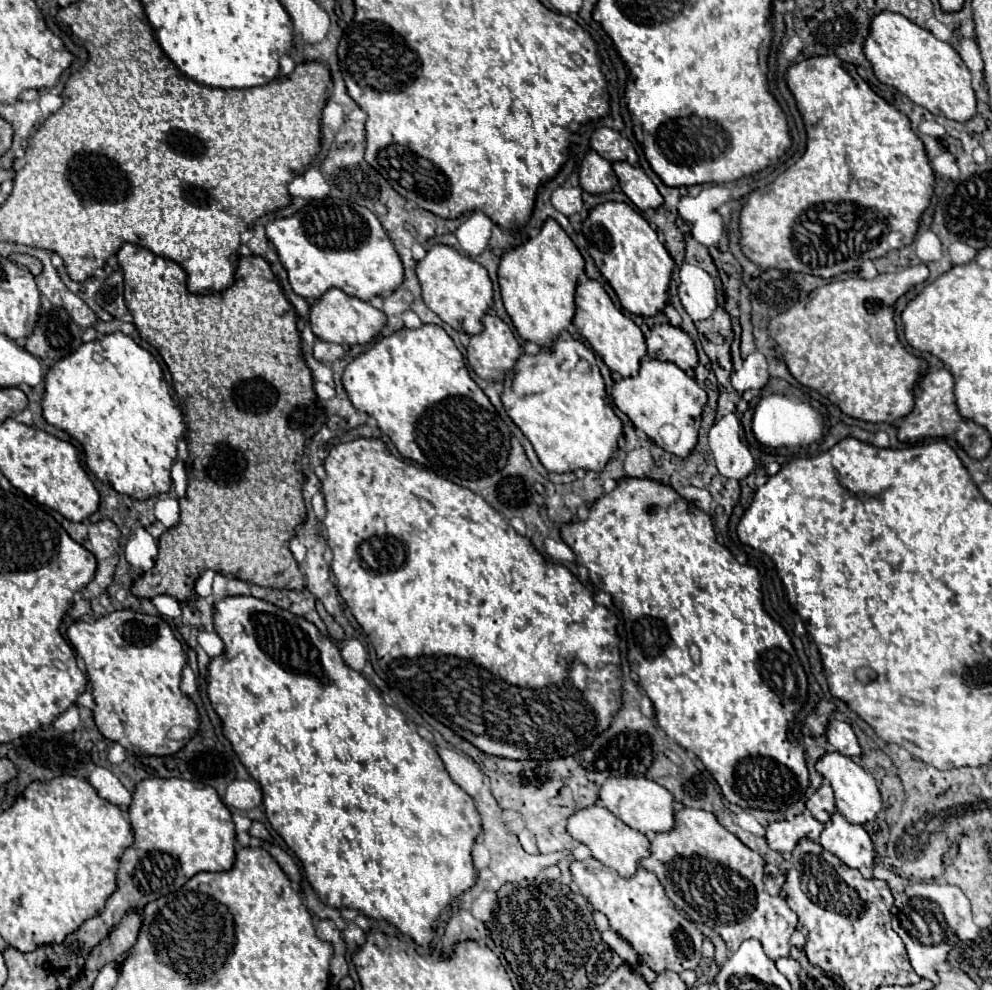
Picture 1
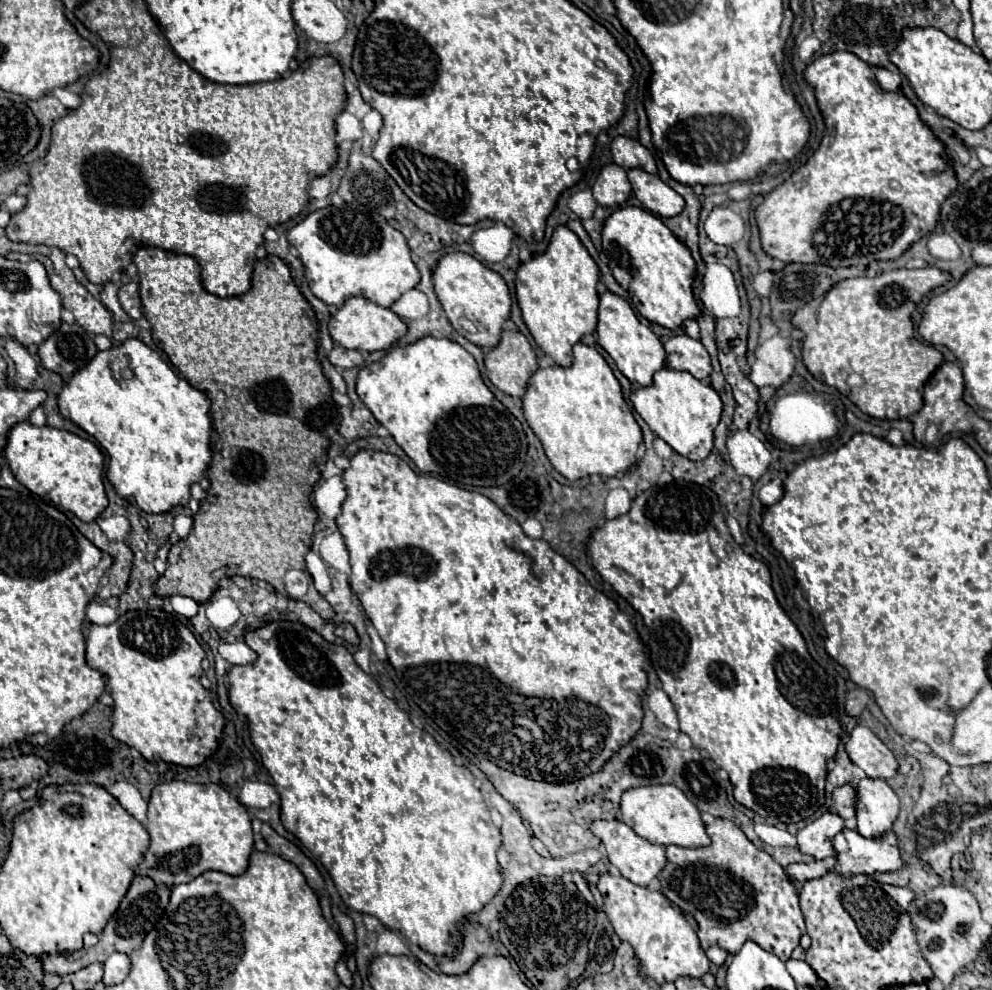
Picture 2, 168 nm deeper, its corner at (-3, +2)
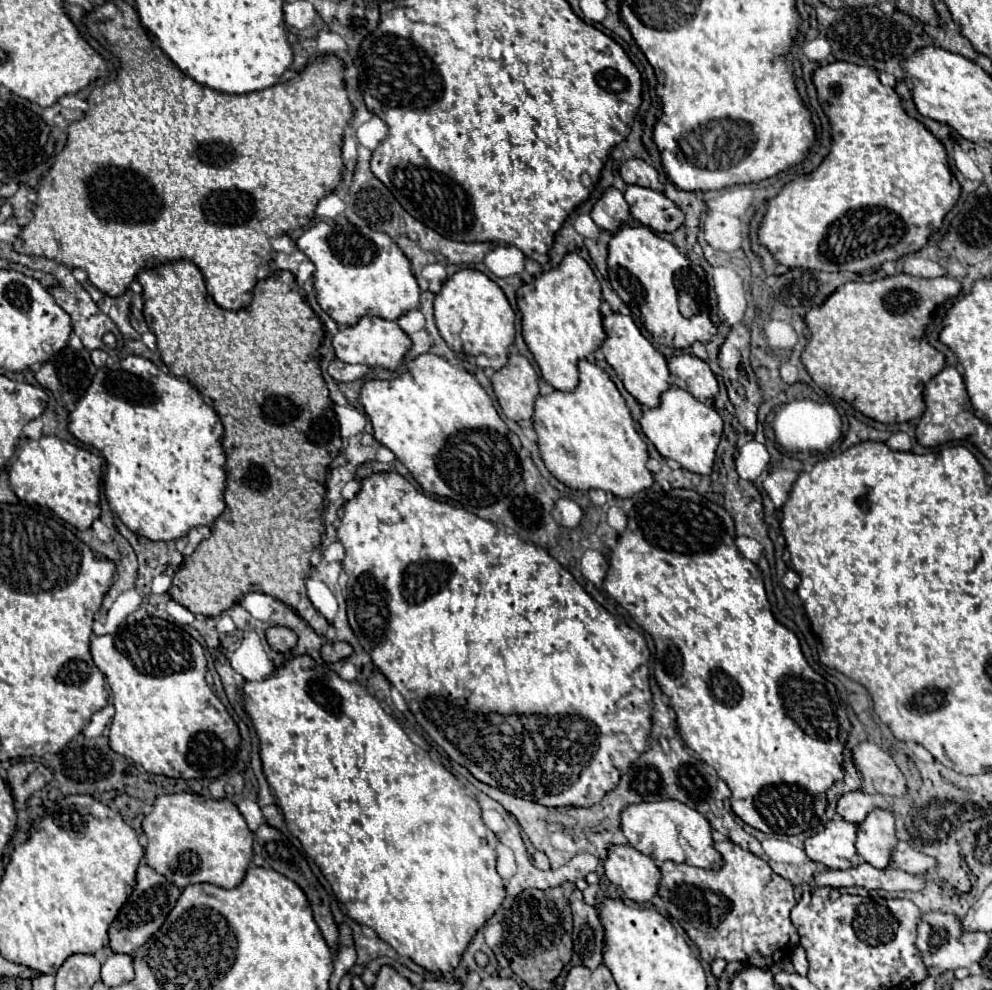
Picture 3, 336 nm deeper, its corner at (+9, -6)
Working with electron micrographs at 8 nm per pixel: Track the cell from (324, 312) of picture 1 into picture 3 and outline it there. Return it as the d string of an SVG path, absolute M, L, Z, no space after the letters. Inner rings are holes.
M363 316L353 326L341 326L333 336L335 356L347 364L367 364L367 366L383 366L397 368L411 348L411 338L397 326L397 322L383 320L377 316Z

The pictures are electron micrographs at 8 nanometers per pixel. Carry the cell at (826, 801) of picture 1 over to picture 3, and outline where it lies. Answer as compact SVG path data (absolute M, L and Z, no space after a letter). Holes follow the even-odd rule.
M855 790L855 792L847 792L843 794L839 800L837 800L837 814L847 820L847 822L853 822L853 824L859 824L863 822L863 818L867 816L869 810L873 808L887 808L887 800L883 796L877 796L877 794L865 794L861 790Z

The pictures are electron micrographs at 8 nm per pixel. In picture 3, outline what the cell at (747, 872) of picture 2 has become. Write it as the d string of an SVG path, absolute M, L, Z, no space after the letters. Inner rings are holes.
M731 840L715 842L715 848L719 848L719 854L723 858L723 866L719 870L705 870L669 860L663 862L659 868L661 882L657 896L663 900L671 918L675 918L681 924L681 928L687 932L687 936L697 944L699 954L705 962L711 962L713 958L723 958L727 962L745 960L759 968L773 968L783 958L791 956L799 944L797 928L789 920L789 912L795 906L793 888L787 880L775 874L765 860L751 854L749 850L739 848Z

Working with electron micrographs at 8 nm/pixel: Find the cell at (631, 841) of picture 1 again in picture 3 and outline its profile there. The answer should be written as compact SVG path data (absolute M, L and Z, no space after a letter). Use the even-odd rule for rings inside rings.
M629 844L609 846L603 868L605 876L637 904L645 904L657 894L659 868L655 860Z

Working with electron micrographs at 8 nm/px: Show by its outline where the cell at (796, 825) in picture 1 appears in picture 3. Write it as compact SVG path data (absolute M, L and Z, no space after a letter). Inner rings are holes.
M829 820L823 830L805 840L803 850L813 860L827 868L847 870L857 866L855 852L857 826L845 820Z

